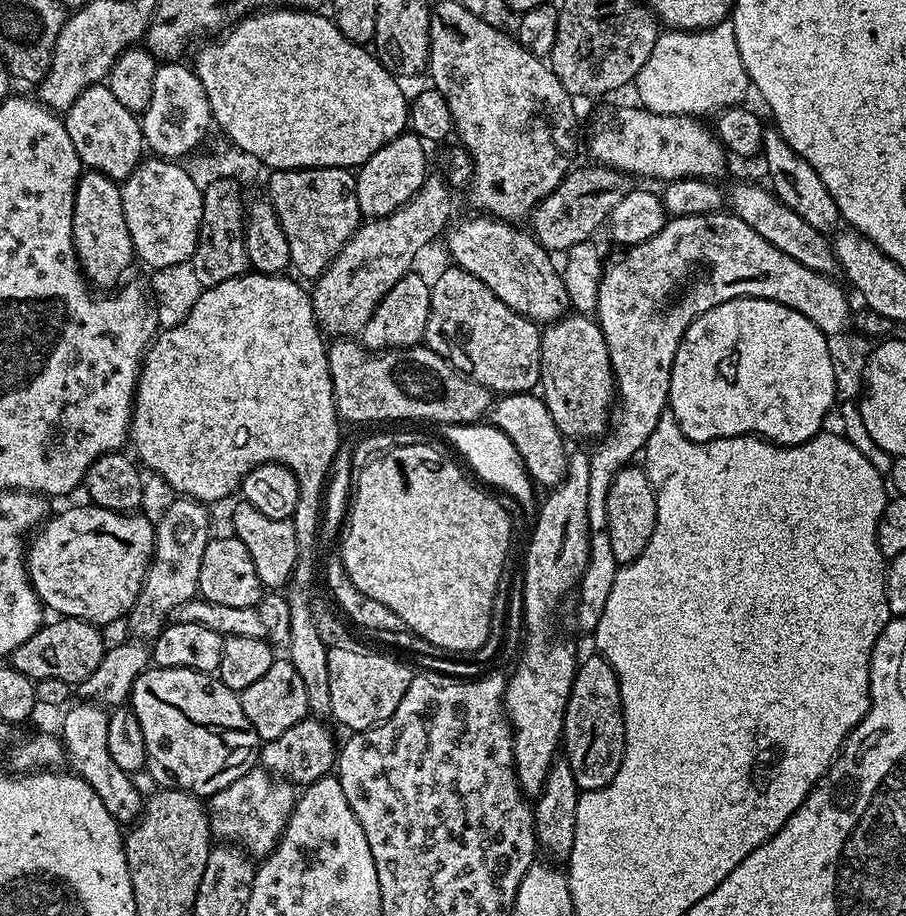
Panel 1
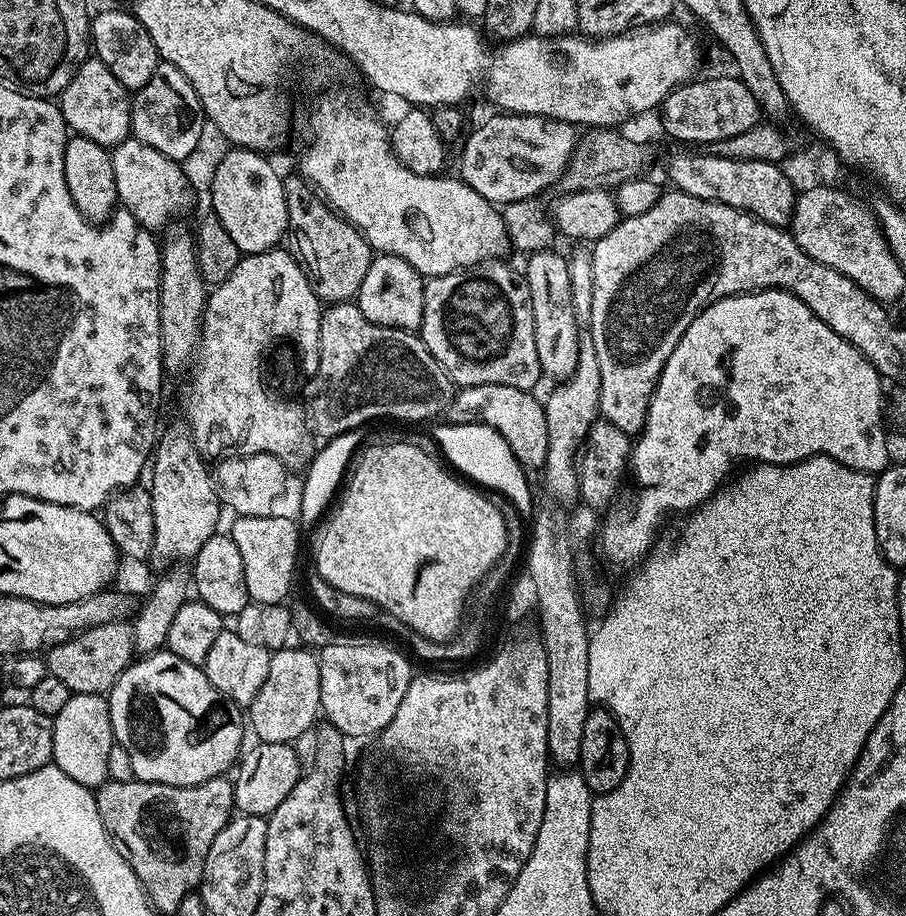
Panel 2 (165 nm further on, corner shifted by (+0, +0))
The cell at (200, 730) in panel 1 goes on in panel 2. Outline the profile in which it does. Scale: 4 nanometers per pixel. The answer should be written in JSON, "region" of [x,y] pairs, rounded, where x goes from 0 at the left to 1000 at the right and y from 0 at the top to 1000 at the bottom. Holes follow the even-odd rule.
{"region":[[[184,710],[164,712],[158,718],[142,725],[141,729],[130,740],[130,745],[126,745],[121,757],[121,767],[124,770],[124,774],[121,775],[124,807],[129,813],[137,816],[139,822],[143,823],[143,834],[147,836],[149,850],[187,856],[188,858],[214,858],[215,856],[227,854],[237,847],[248,846],[253,842],[251,838],[254,837],[253,840],[255,840],[266,829],[267,818],[270,816],[269,799],[272,803],[272,782],[267,776],[266,770],[259,769],[254,762],[246,760],[232,745],[232,740],[227,740],[222,726],[201,723],[201,718],[196,718],[196,714]]]}

